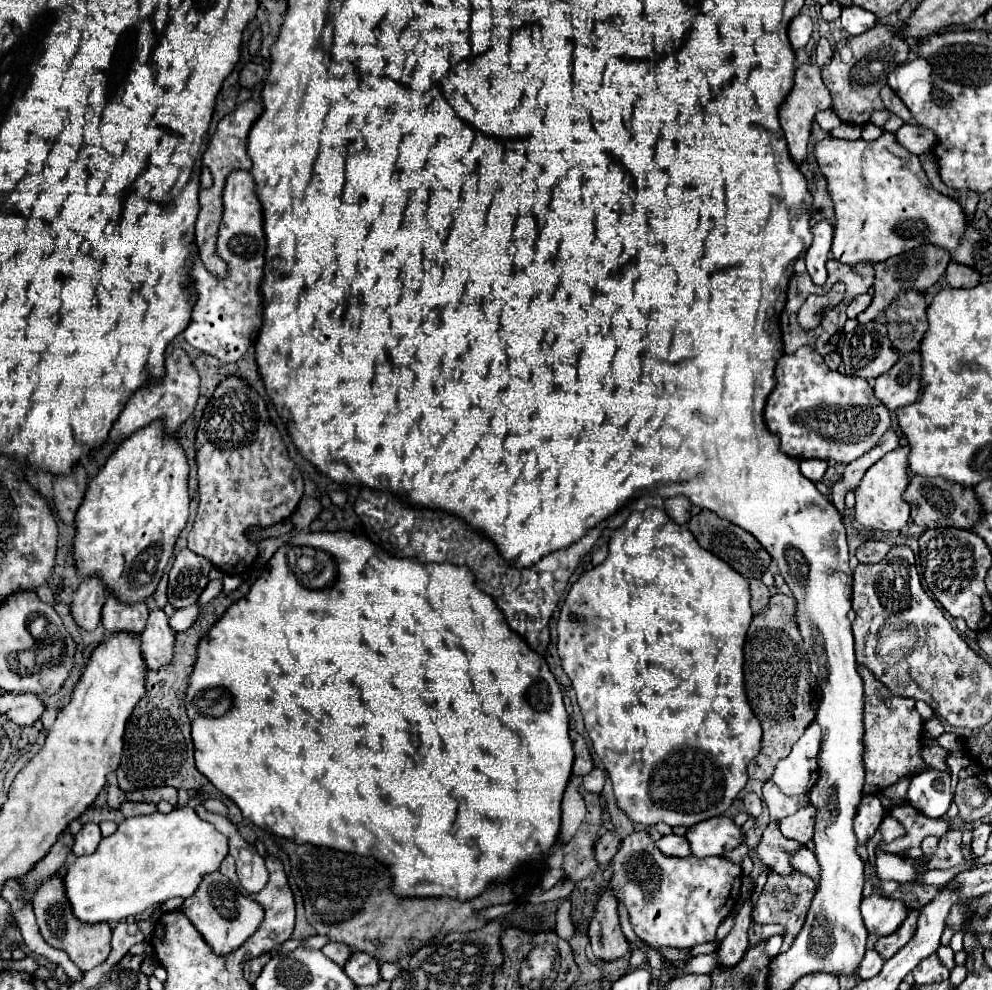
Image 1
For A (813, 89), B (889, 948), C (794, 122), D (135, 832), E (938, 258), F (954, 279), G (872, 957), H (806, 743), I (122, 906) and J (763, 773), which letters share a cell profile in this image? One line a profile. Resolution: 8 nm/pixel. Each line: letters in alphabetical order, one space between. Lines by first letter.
A C
B
D I
E
F
G
H
J

